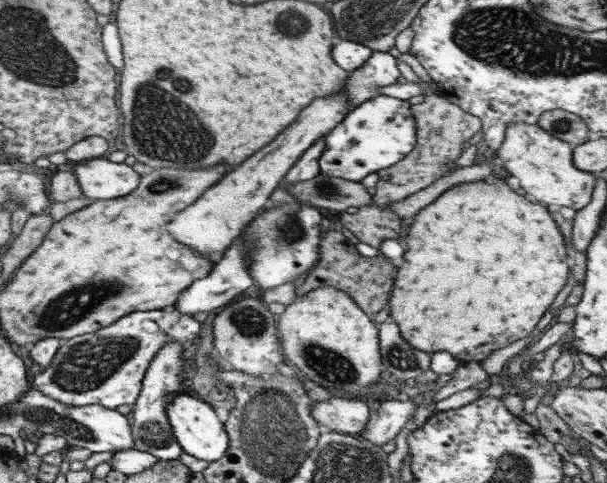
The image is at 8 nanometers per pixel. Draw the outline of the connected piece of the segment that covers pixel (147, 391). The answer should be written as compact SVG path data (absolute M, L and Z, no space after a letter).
M167 342L153 359L149 362L148 369L141 381L141 388L132 410L130 417L132 422L130 432L134 438L134 447L132 449L148 452L157 460L172 460L178 459L182 450L176 443L172 435L171 426L168 424L168 419L164 415L166 402L182 392L180 387L186 383L185 378L179 376L182 374L181 366L182 357L187 356L184 352L184 344L182 342Z

